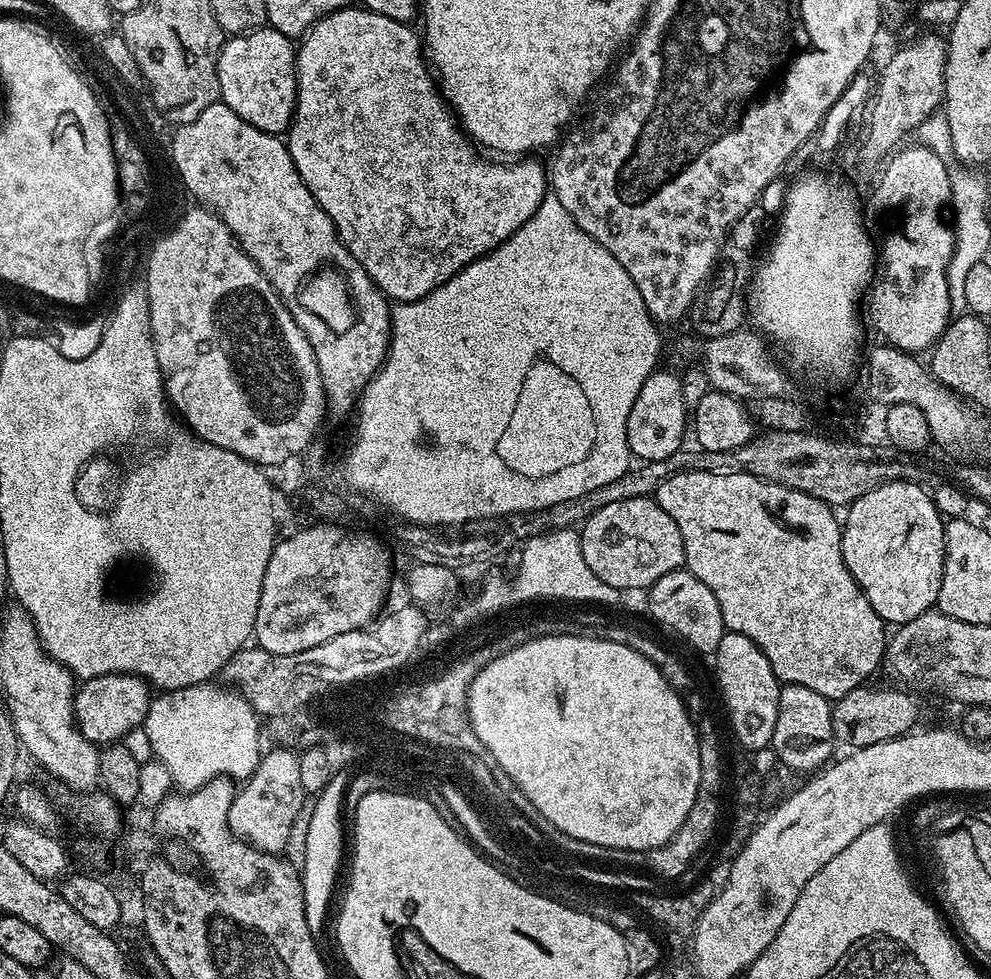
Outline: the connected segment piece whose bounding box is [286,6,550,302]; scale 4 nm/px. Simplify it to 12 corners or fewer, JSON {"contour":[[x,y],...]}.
{"contour":[[363,6],[296,49],[286,143],[392,302],[550,188],[460,127],[417,29]]}

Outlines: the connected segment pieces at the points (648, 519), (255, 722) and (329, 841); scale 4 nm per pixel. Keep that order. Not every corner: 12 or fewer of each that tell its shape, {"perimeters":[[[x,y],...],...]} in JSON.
{"perimeters":[[[651,495],[602,506],[579,533],[606,586],[647,590],[685,567]],[[231,687],[153,695],[143,728],[179,791],[260,765],[262,720]],[[344,774],[315,797],[304,832],[306,926],[320,934],[344,856]]]}

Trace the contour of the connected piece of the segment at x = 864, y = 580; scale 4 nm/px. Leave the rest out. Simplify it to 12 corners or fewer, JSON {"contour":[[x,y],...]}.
{"contour":[[919,483],[847,505],[840,545],[885,625],[936,604],[945,517]]}

